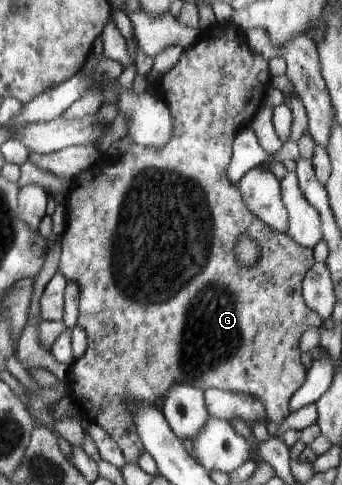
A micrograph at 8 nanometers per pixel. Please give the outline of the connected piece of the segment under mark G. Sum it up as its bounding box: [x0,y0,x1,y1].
[58,21,322,465]

